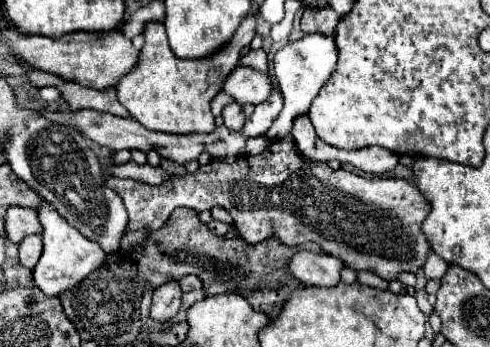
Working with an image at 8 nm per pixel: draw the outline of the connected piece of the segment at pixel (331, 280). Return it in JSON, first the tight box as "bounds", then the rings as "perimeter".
{"bounds":[290,252,344,288],"perimeter":[[[298,252],[290,260],[292,274],[306,286],[334,288],[340,284],[340,270],[344,268],[342,260],[330,254],[316,252]]]}

